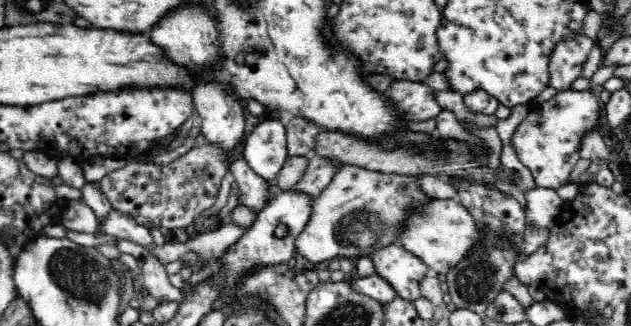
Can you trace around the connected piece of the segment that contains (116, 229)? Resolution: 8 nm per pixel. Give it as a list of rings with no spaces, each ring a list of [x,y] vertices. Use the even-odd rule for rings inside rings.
[[[115,209],[110,210],[108,216],[98,223],[98,229],[118,241],[127,240],[142,247],[153,243],[150,230],[139,226],[132,217]]]

